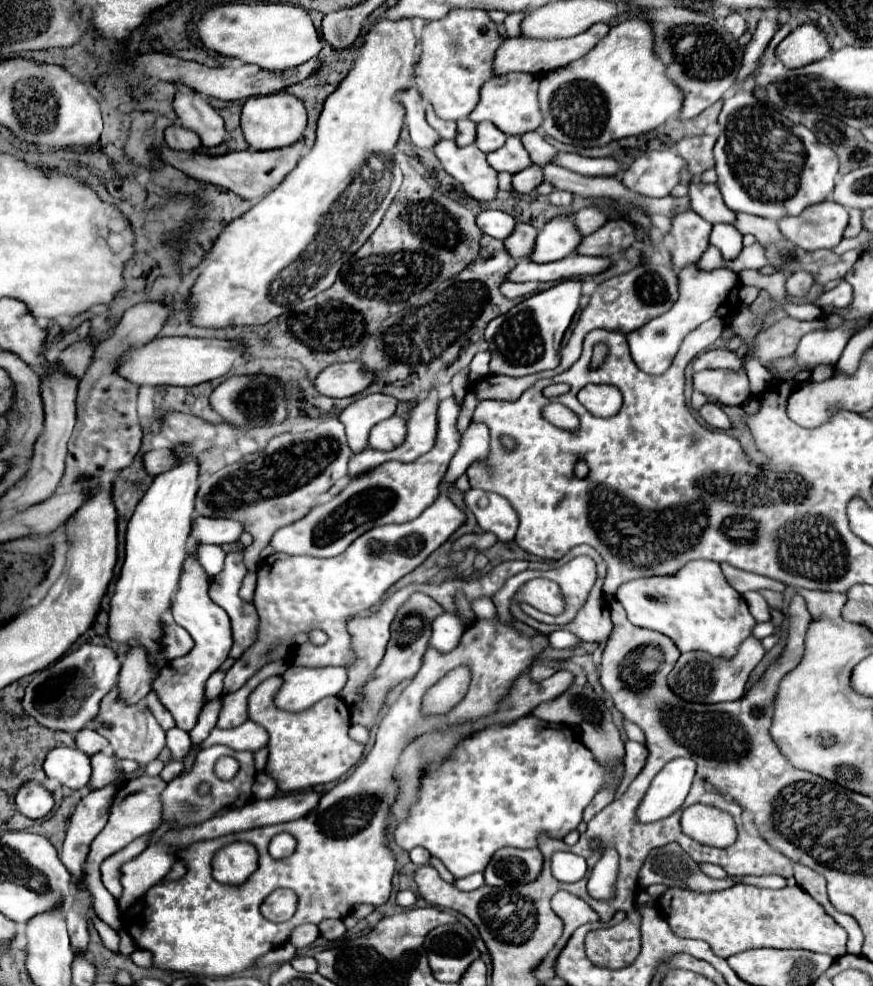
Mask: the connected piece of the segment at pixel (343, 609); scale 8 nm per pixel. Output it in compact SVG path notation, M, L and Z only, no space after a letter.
M472 422L466 434L462 434L460 448L450 462L450 468L444 478L444 492L440 494L436 504L426 508L416 520L398 526L376 526L366 534L358 536L354 544L350 544L348 550L336 558L312 558L312 556L288 556L288 554L268 556L268 564L264 564L258 570L258 586L254 594L254 606L260 616L258 640L238 658L238 662L268 662L268 664L242 688L232 694L224 694L220 718L216 724L218 728L234 728L246 722L248 720L246 698L262 681L282 674L286 670L286 658L290 660L290 656L282 646L274 646L274 642L294 638L294 634L298 632L310 632L314 628L320 628L328 634L328 642L322 646L322 662L316 666L346 666L352 660L346 620L378 604L378 600L394 582L398 582L402 576L406 576L416 566L420 566L466 522L466 514L458 506L454 506L454 502L448 498L448 486L460 474L464 474L474 460L486 458L488 442L490 442L488 426L482 426L482 422Z

